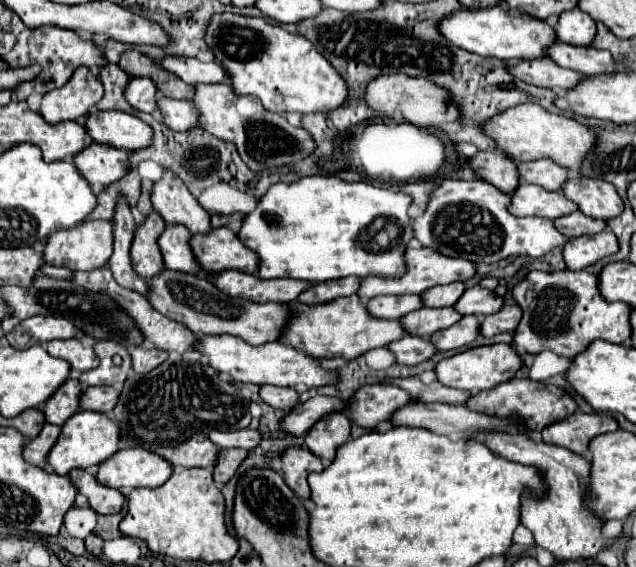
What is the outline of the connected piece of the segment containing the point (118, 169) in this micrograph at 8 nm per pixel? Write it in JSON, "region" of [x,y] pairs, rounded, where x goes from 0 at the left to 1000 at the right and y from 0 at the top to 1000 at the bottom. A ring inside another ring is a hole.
{"region":[[[143,252],[131,270],[124,270],[115,287],[121,291],[124,305],[149,330],[153,323],[159,326],[175,326],[187,319],[200,302],[203,302],[203,266],[159,256],[159,252]]]}

